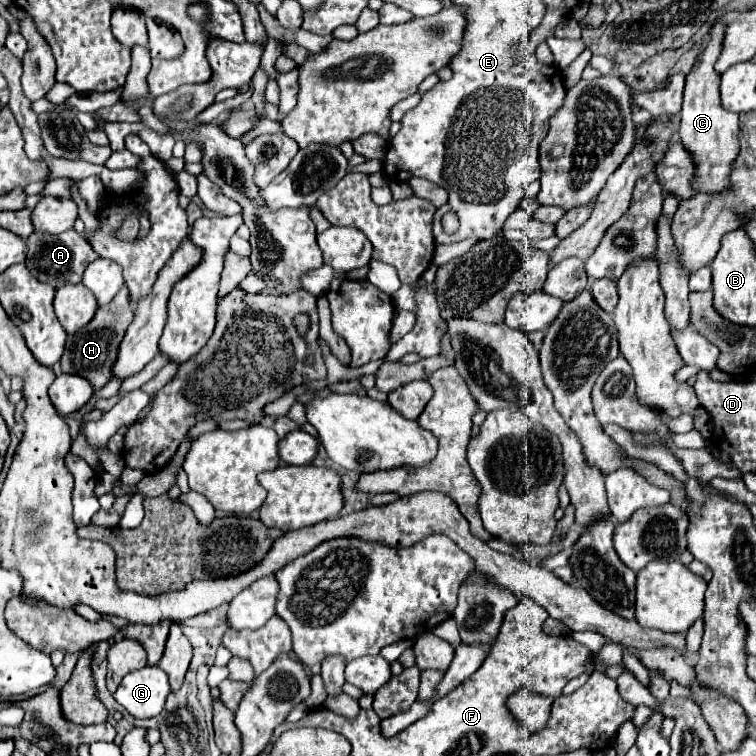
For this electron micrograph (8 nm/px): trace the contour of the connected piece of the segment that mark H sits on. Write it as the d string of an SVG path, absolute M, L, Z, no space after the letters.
M121 287L121 291L113 297L111 303L97 309L93 321L85 329L79 329L77 333L67 337L65 353L61 357L61 371L81 375L95 389L101 389L109 381L109 373L111 373L111 367L113 367L113 357L117 357L117 345L121 343L121 337L125 335L125 329L131 325L131 321L133 321L131 301L129 301L127 289Z

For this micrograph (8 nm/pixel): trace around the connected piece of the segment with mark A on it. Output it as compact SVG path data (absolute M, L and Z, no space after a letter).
M69 229L61 235L49 235L49 233L35 231L27 239L27 261L25 261L27 269L31 271L35 279L49 283L55 289L65 283L79 283L85 267L95 259L97 259L97 253L93 253L93 247L75 229Z

